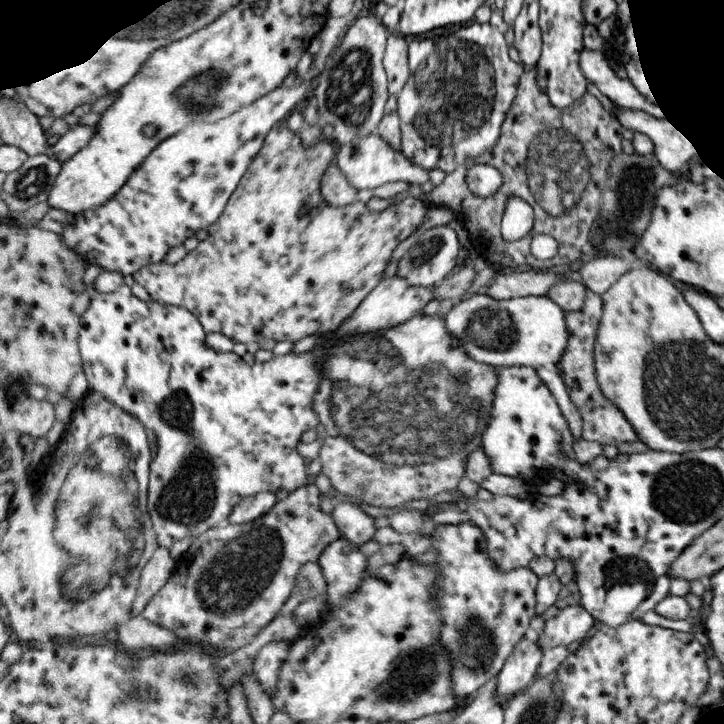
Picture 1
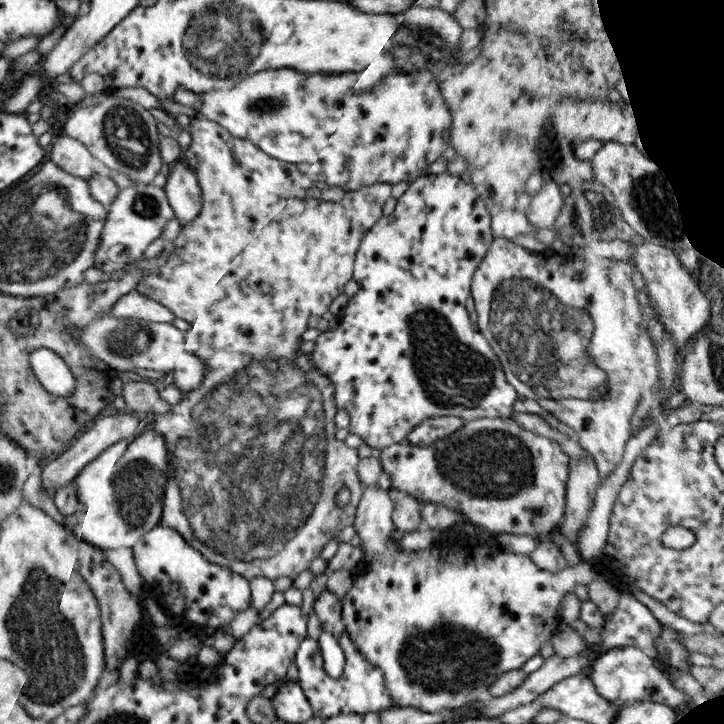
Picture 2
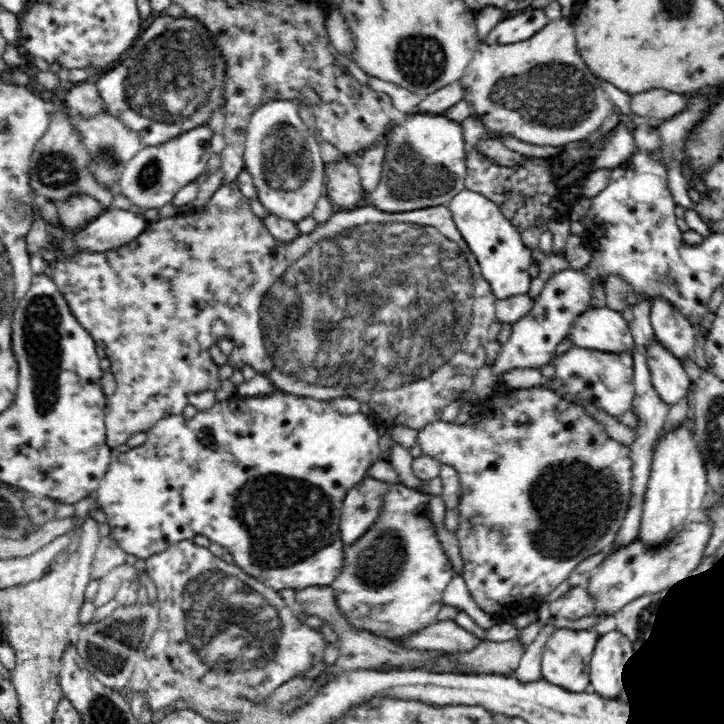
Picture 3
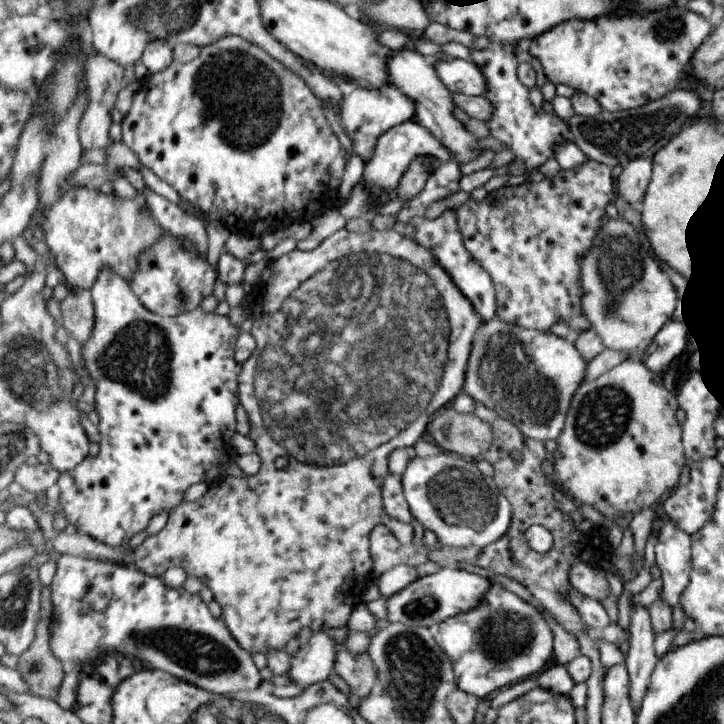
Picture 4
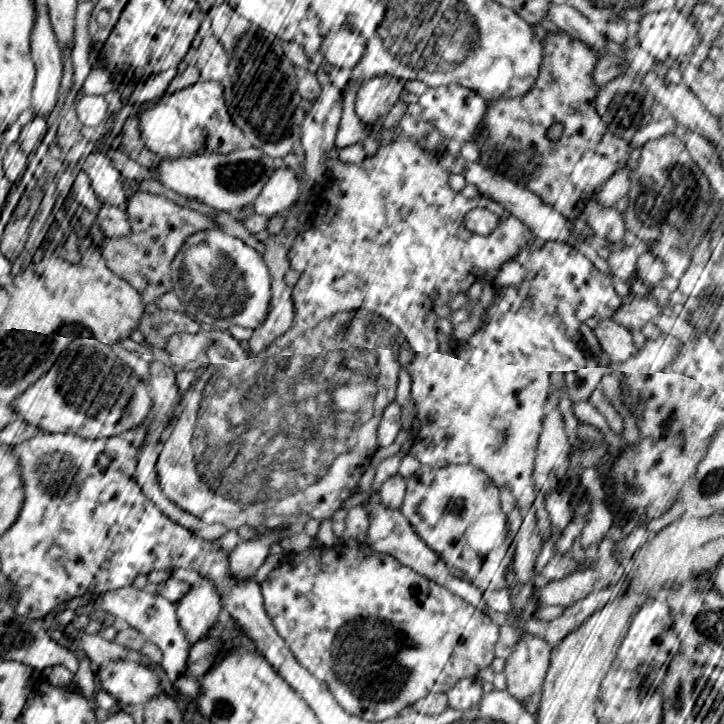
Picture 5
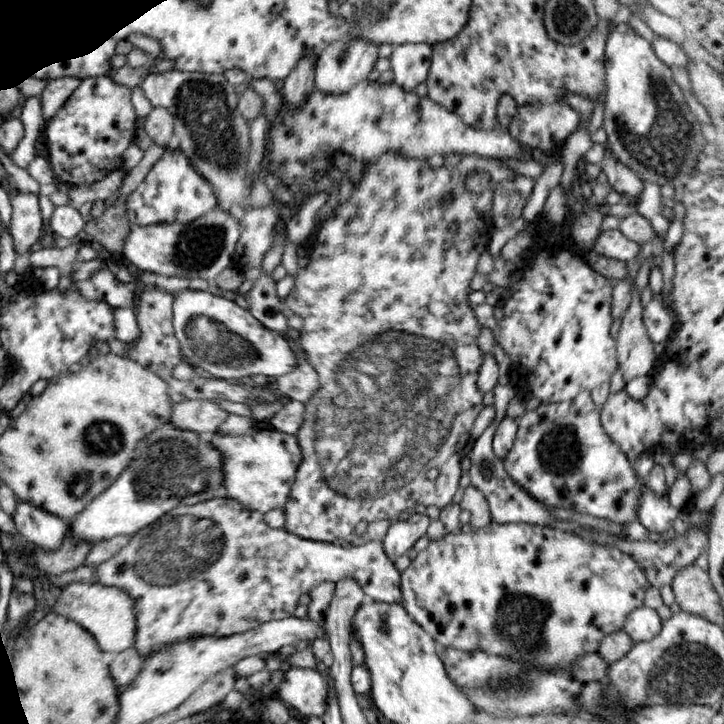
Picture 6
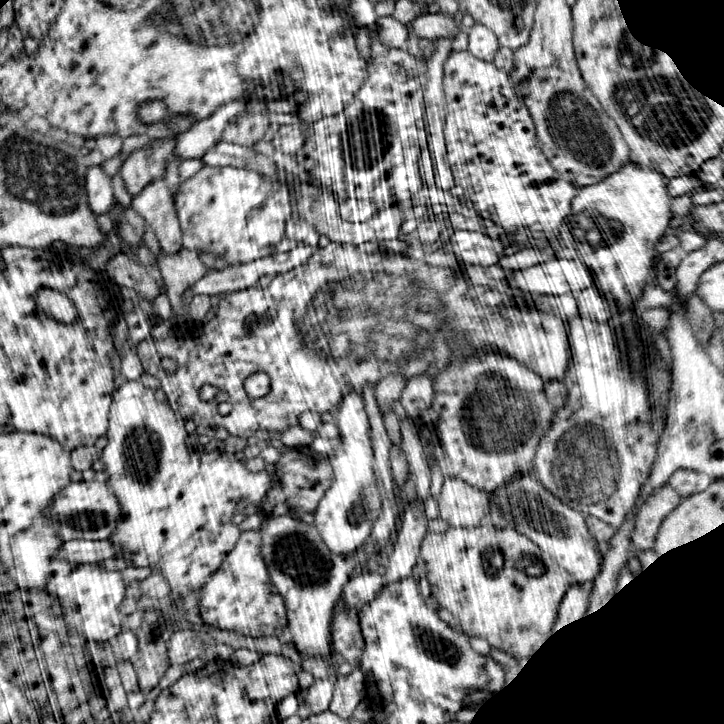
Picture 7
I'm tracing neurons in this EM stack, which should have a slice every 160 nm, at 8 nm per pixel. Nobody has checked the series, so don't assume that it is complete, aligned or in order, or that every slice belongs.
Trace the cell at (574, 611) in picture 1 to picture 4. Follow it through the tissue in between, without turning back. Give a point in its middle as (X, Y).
(461, 75)

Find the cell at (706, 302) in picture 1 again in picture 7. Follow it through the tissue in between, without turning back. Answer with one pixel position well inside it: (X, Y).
(574, 605)

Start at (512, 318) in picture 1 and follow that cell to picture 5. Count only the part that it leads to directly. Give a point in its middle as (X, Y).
(88, 392)

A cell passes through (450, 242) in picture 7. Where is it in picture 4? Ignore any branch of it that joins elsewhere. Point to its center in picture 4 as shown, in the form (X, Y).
(383, 171)

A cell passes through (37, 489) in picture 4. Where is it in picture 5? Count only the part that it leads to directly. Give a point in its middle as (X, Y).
(632, 317)

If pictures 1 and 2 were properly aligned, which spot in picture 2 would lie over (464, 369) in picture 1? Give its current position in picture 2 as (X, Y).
(196, 488)

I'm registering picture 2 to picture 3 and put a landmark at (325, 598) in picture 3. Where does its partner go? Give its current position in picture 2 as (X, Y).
(532, 424)

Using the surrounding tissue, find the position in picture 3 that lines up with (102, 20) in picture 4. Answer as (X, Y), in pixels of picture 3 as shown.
(565, 661)

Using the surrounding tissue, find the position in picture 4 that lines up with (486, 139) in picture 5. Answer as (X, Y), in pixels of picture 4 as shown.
(180, 637)

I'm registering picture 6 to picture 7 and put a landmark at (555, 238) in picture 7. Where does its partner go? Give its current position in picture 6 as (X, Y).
(385, 588)

